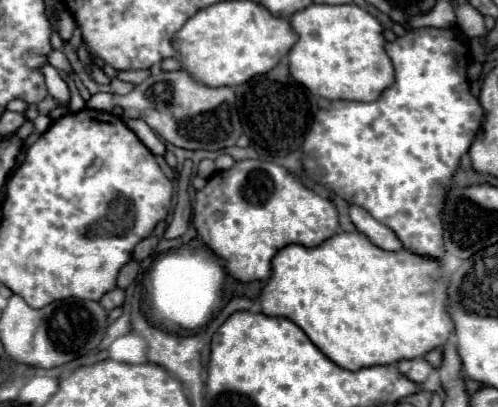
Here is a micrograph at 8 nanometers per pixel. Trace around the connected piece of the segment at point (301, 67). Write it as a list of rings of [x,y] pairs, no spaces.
[[[310,4],[290,18],[298,42],[288,52],[290,74],[312,94],[326,100],[372,102],[394,80],[392,60],[384,50],[380,22],[356,4]]]

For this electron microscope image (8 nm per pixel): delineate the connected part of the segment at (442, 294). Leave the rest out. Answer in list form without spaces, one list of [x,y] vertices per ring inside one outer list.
[[[338,232],[334,236],[330,236],[328,240],[324,240],[324,244],[318,244],[316,248],[304,248],[302,244],[288,244],[284,246],[274,258],[272,258],[272,276],[268,278],[268,282],[262,288],[260,294],[260,306],[262,312],[266,316],[282,316],[288,318],[292,322],[296,322],[306,334],[308,338],[340,368],[346,370],[360,370],[360,368],[368,368],[368,366],[378,366],[378,364],[396,364],[400,360],[406,358],[420,358],[426,352],[440,348],[446,344],[448,336],[454,330],[452,318],[448,316],[448,308],[446,308],[446,282],[444,282],[444,270],[440,266],[440,262],[432,260],[432,258],[424,258],[424,256],[416,256],[410,254],[408,250],[400,250],[400,252],[384,252],[382,248],[376,248],[364,234],[360,232]]]

